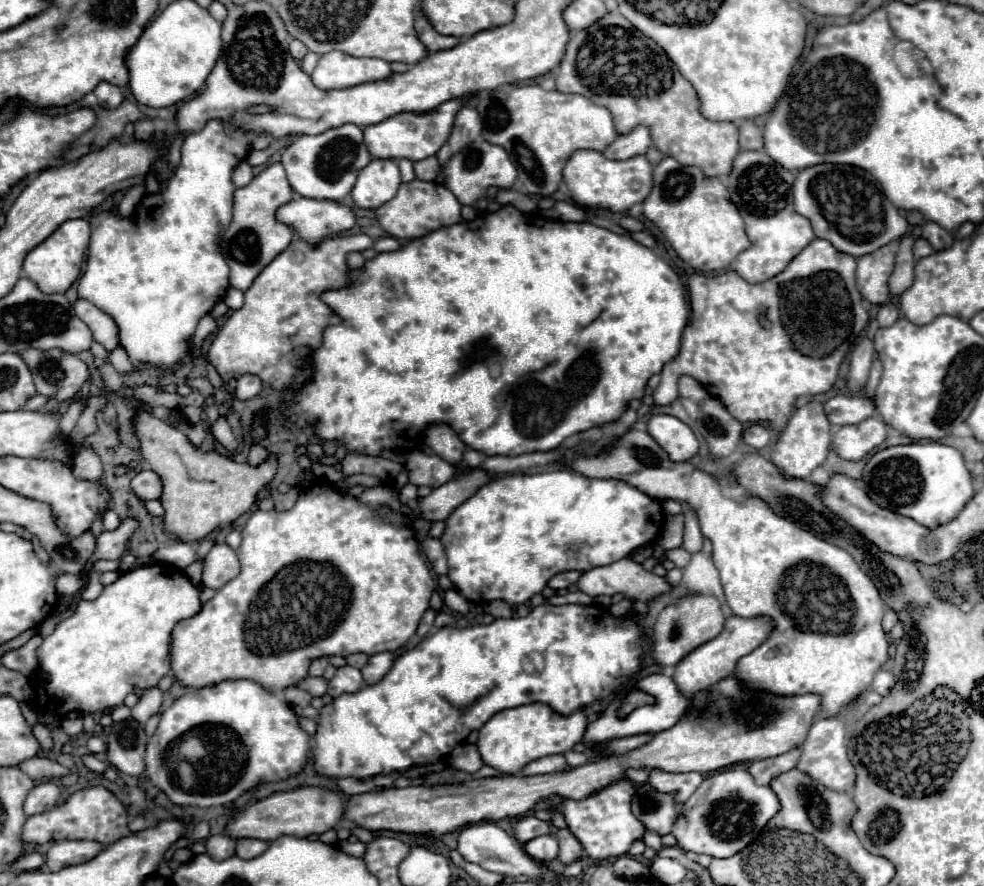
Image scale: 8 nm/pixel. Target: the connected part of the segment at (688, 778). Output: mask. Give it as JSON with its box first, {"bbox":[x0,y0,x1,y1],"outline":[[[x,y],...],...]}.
{"bbox":[648,768,704,804],"outline":[[[652,768],[648,782],[656,790],[674,794],[674,798],[678,798],[678,804],[684,804],[690,798],[690,794],[700,786],[702,780],[704,780],[704,774],[700,774],[700,772],[672,774],[672,772],[664,772],[660,768]]]}

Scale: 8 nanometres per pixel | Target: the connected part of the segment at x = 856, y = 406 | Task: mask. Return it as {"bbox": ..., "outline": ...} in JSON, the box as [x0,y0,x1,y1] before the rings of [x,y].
{"bbox":[824,396,876,426],"outline":[[[834,396],[824,404],[824,412],[830,424],[846,426],[854,422],[862,422],[862,418],[874,416],[876,408],[870,398],[862,396]]]}

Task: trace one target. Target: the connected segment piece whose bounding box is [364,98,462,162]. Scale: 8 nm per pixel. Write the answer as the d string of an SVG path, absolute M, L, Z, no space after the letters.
M454 98L454 100L446 100L436 110L430 110L430 112L420 112L420 114L404 112L388 120L382 120L378 124L366 126L364 128L366 148L372 154L372 158L408 158L416 162L416 160L434 156L442 148L442 144L448 140L454 126L456 112L460 108L462 108L462 100Z

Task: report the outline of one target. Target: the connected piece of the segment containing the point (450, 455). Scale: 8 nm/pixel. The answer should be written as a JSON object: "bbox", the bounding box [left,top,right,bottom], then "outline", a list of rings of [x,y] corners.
{"bbox":[424,424,466,464],"outline":[[[430,424],[424,430],[424,444],[450,464],[460,462],[462,452],[466,448],[464,442],[458,438],[458,434],[448,424]]]}

